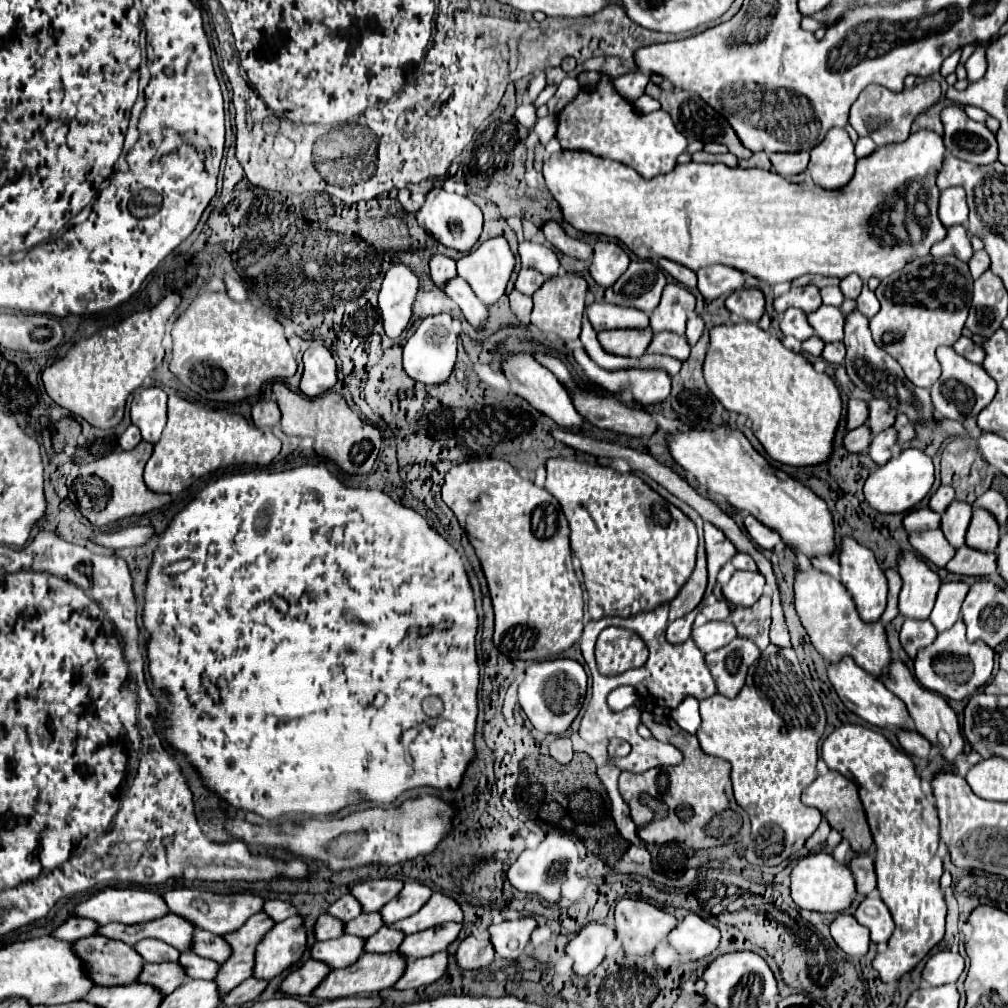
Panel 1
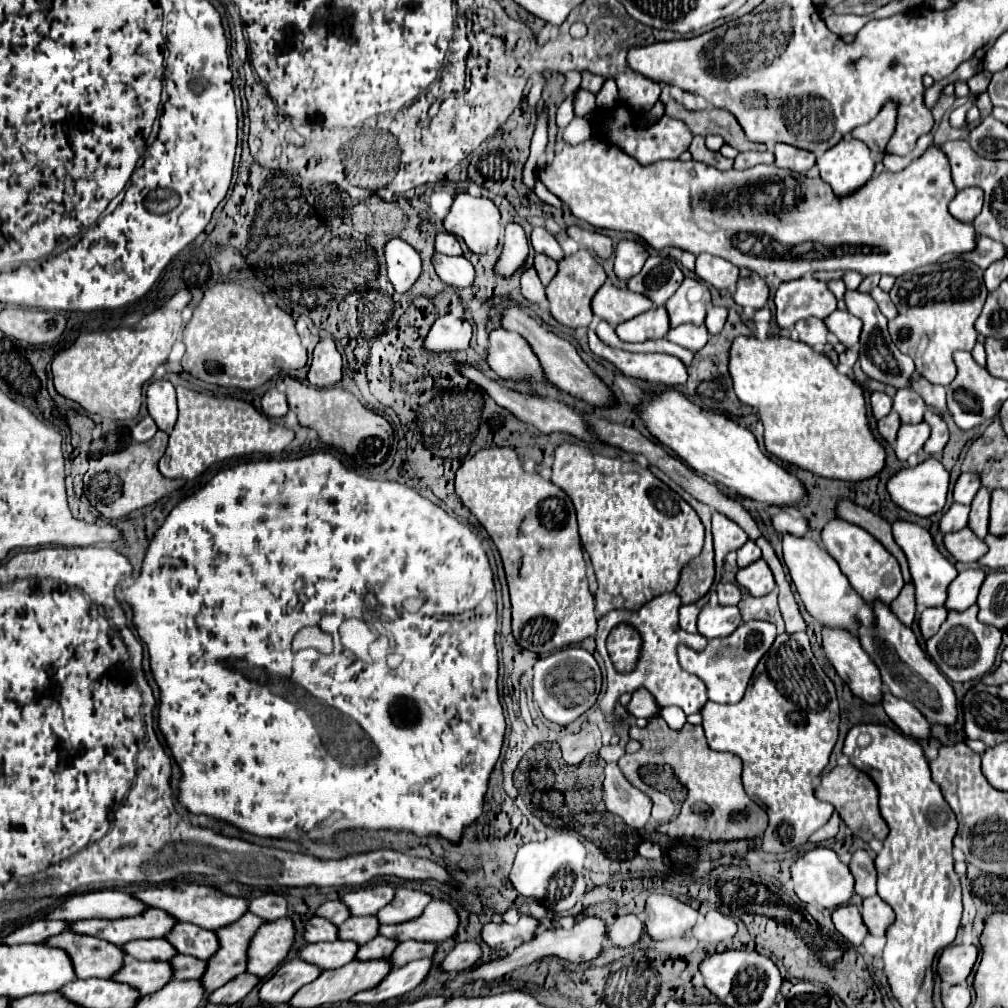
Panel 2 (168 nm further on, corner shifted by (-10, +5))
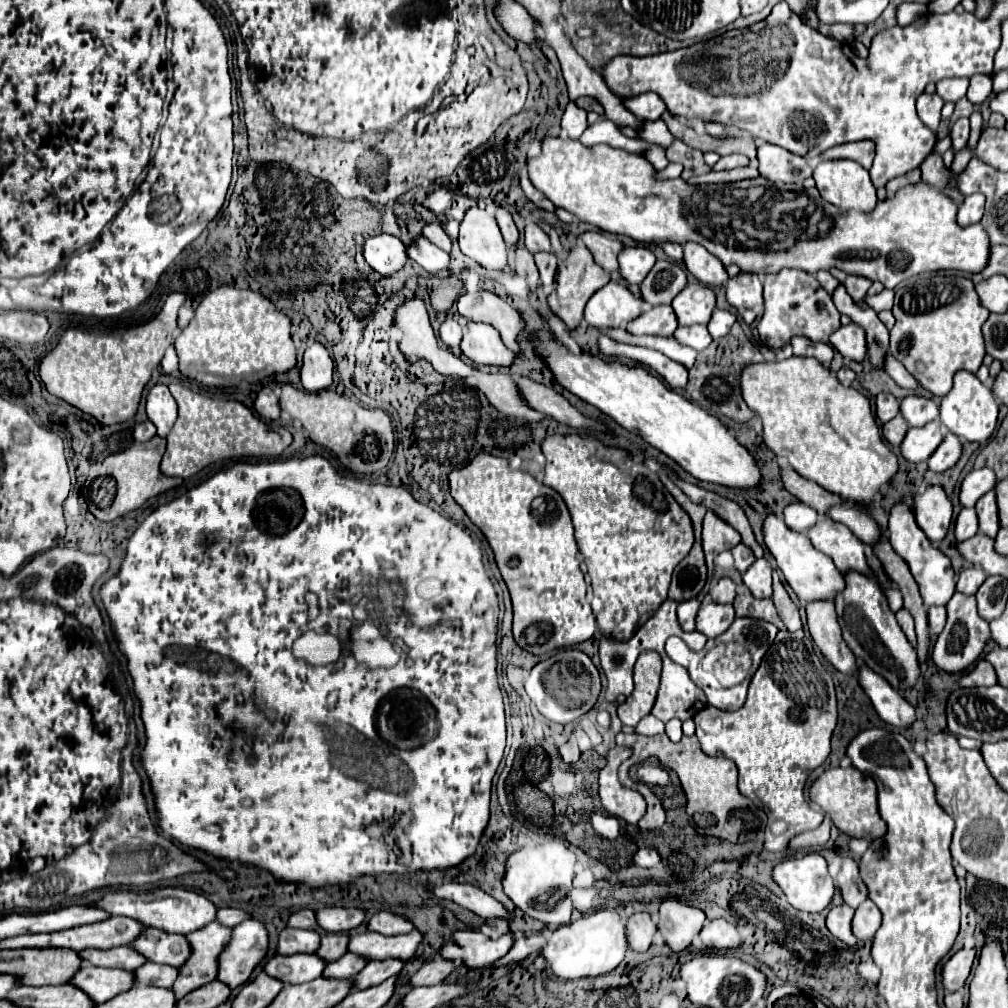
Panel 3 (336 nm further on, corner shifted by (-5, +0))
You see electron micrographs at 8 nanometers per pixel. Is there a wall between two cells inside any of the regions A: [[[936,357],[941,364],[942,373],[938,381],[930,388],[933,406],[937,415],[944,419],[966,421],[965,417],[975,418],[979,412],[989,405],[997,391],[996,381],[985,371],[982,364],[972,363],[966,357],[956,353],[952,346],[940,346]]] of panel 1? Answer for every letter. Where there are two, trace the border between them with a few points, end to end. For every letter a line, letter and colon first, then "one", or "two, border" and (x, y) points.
A: one

